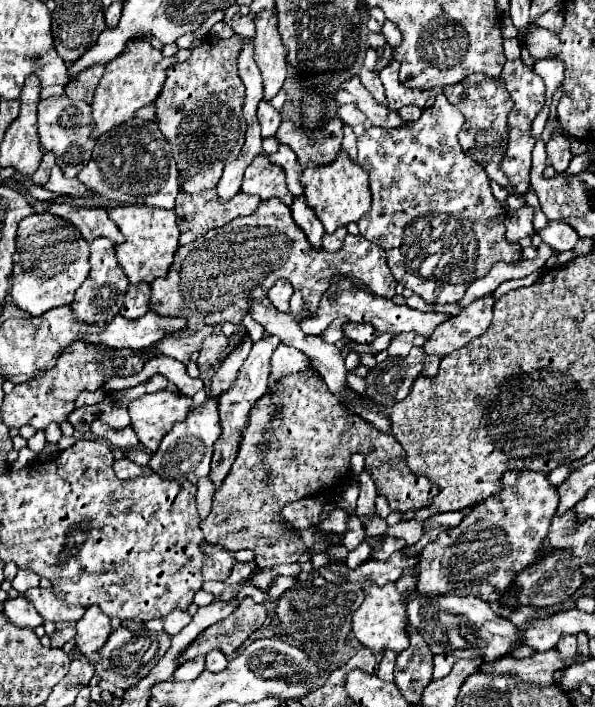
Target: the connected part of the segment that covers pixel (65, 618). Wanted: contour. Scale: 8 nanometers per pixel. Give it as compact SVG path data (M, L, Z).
M30 588L24 592L24 596L36 606L44 622L76 622L84 614L84 606L68 606L62 600L56 600L56 596L50 590L44 588Z

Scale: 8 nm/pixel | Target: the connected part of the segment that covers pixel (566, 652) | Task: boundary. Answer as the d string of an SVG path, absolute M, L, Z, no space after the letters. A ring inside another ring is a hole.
M562 636L556 650L560 652L560 658L562 658L562 660L574 656L574 654L576 654L576 636Z

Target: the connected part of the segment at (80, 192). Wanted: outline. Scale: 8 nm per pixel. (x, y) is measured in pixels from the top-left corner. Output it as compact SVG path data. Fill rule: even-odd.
M60 166L52 168L52 174L50 174L48 182L44 184L44 188L50 192L56 192L56 194L72 194L72 196L86 196L88 194L86 186L78 178L66 178Z

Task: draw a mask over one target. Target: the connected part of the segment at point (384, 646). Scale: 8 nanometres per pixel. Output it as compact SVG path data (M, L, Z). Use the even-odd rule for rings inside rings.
M368 582L368 584L364 584L362 592L364 592L364 602L352 616L352 632L364 646L368 646L374 652L376 650L402 652L408 646L408 634L404 630L406 606L400 602L400 594L398 594L396 586L392 582L388 582L386 586Z

